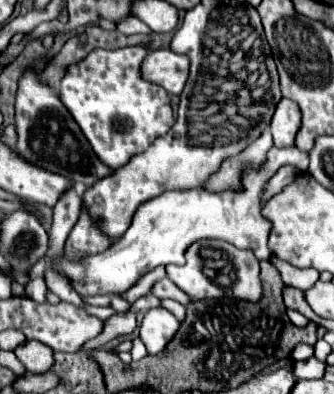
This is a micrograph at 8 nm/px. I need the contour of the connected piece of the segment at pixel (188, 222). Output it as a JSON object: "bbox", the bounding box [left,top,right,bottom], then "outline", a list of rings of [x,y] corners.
{"bbox":[54,146,309,296],"outline":[[[296,146],[294,148],[270,148],[266,162],[256,168],[250,170],[248,174],[242,176],[242,190],[222,190],[222,192],[210,192],[206,188],[192,188],[192,190],[174,190],[174,192],[164,192],[162,196],[156,196],[154,200],[144,202],[132,220],[132,226],[126,230],[126,234],[122,238],[116,240],[114,246],[110,246],[106,252],[102,254],[94,254],[84,258],[82,262],[68,262],[66,258],[60,260],[60,266],[54,266],[58,272],[64,272],[70,280],[72,286],[76,288],[78,294],[82,296],[96,296],[96,294],[120,294],[124,290],[128,290],[130,286],[134,286],[138,282],[138,278],[142,278],[144,274],[148,274],[150,270],[154,270],[156,266],[166,266],[166,264],[184,264],[184,252],[186,248],[190,248],[190,244],[198,242],[198,240],[226,240],[230,244],[234,244],[240,250],[250,250],[254,252],[254,256],[258,260],[270,260],[270,250],[268,250],[268,234],[270,234],[270,220],[266,220],[262,216],[262,202],[260,196],[264,192],[266,182],[278,172],[278,168],[286,166],[286,164],[294,164],[294,166],[302,172],[306,172],[309,165],[309,158],[306,152],[300,152]]]}

